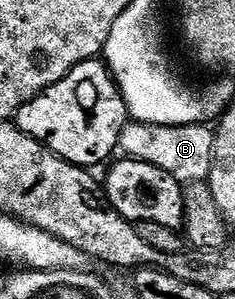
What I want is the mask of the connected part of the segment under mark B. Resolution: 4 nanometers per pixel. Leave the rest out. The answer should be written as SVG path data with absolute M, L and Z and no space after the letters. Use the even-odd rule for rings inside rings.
M129 120L124 126L119 152L125 158L144 160L154 167L162 168L167 174L181 183L207 181L212 170L212 156L216 138L207 124L198 125L151 125L141 121Z

